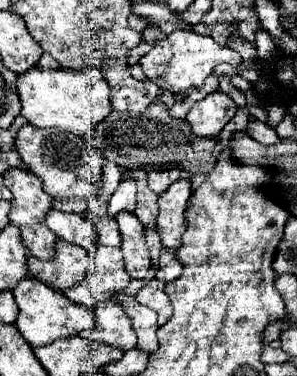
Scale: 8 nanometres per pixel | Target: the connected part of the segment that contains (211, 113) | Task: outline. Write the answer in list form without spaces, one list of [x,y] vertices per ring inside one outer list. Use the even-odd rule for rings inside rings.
[[[215,91],[191,107],[187,121],[197,137],[217,137],[221,129],[233,119],[235,111],[235,101],[229,95]]]

